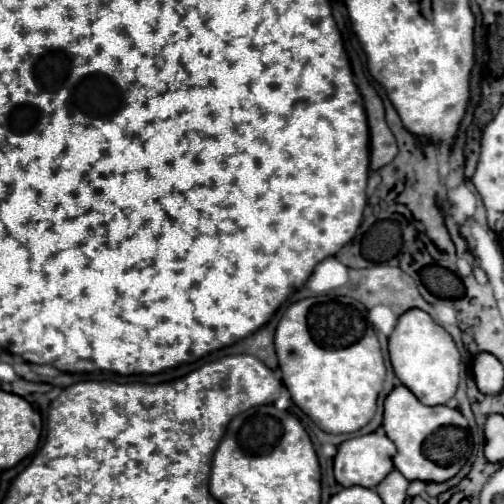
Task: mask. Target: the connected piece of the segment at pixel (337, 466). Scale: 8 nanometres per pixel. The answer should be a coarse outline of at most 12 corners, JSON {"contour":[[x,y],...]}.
{"contour":[[382,429],[346,439],[334,457],[344,487],[374,489],[394,469]]}

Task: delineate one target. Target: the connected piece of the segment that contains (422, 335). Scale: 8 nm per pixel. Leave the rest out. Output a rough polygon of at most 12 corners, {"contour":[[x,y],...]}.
{"contour":[[426,311],[388,337],[396,377],[420,403],[446,405],[460,353]]}

